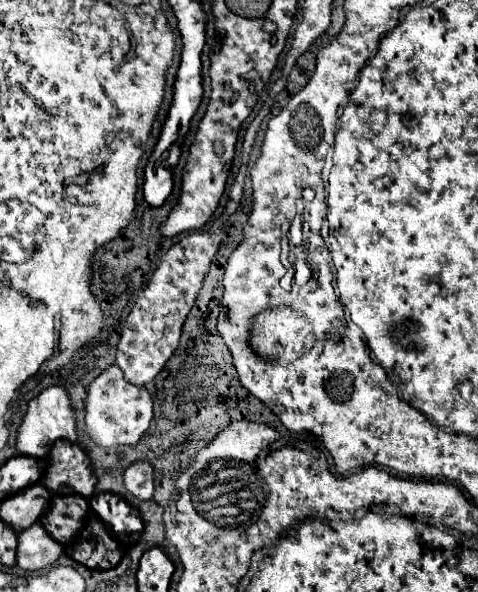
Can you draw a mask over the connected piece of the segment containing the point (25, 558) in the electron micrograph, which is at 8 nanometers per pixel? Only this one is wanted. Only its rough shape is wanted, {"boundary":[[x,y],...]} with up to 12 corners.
{"boundary":[[39,522],[19,534],[17,566],[43,570],[63,546]]}

